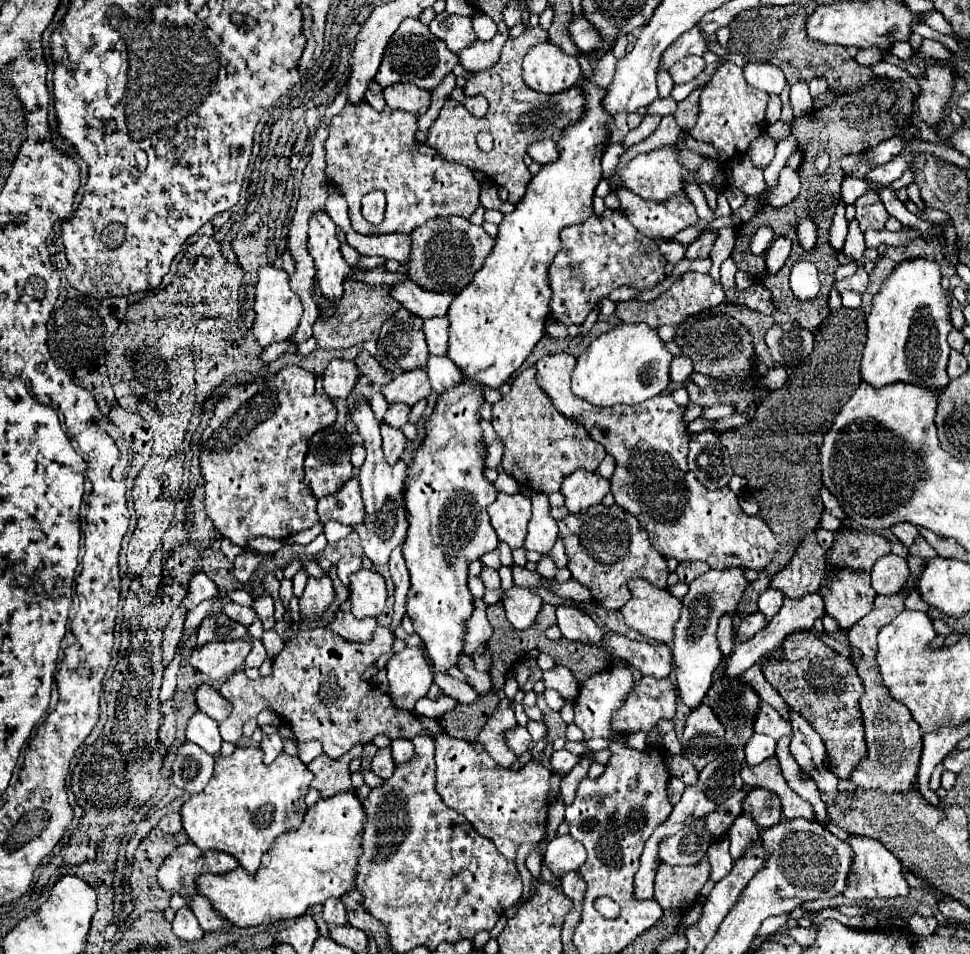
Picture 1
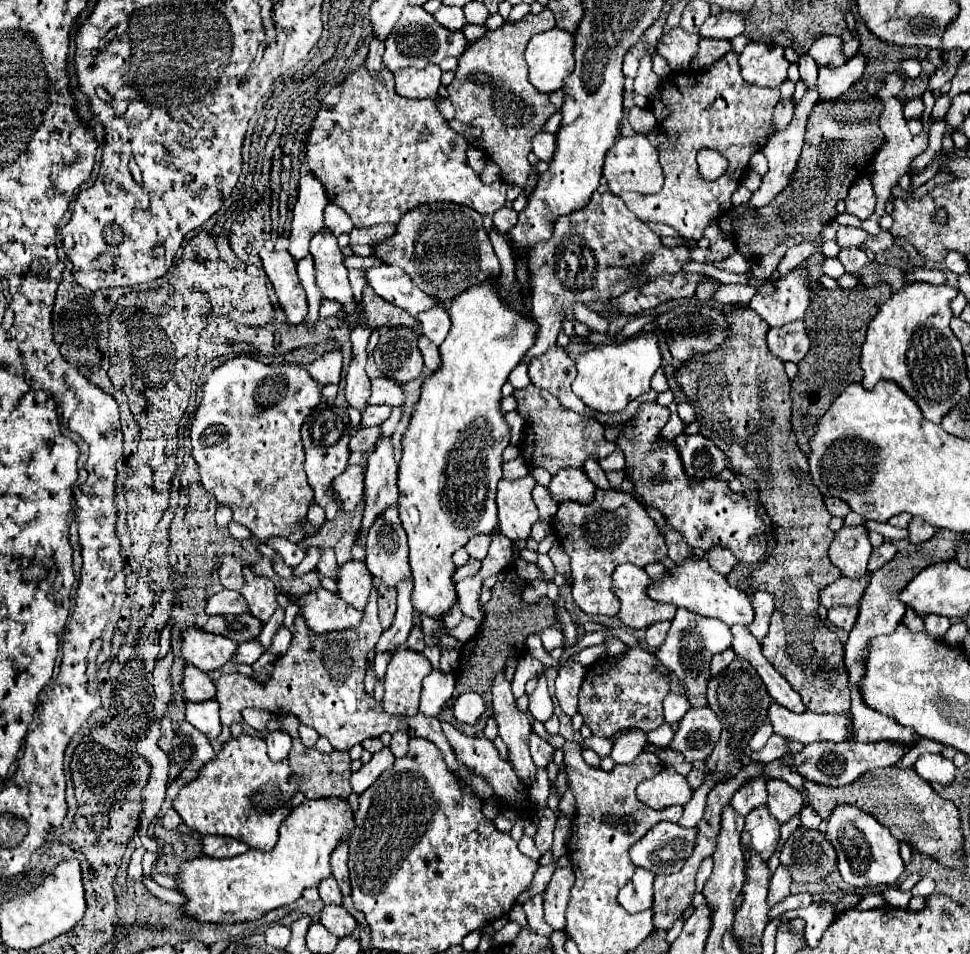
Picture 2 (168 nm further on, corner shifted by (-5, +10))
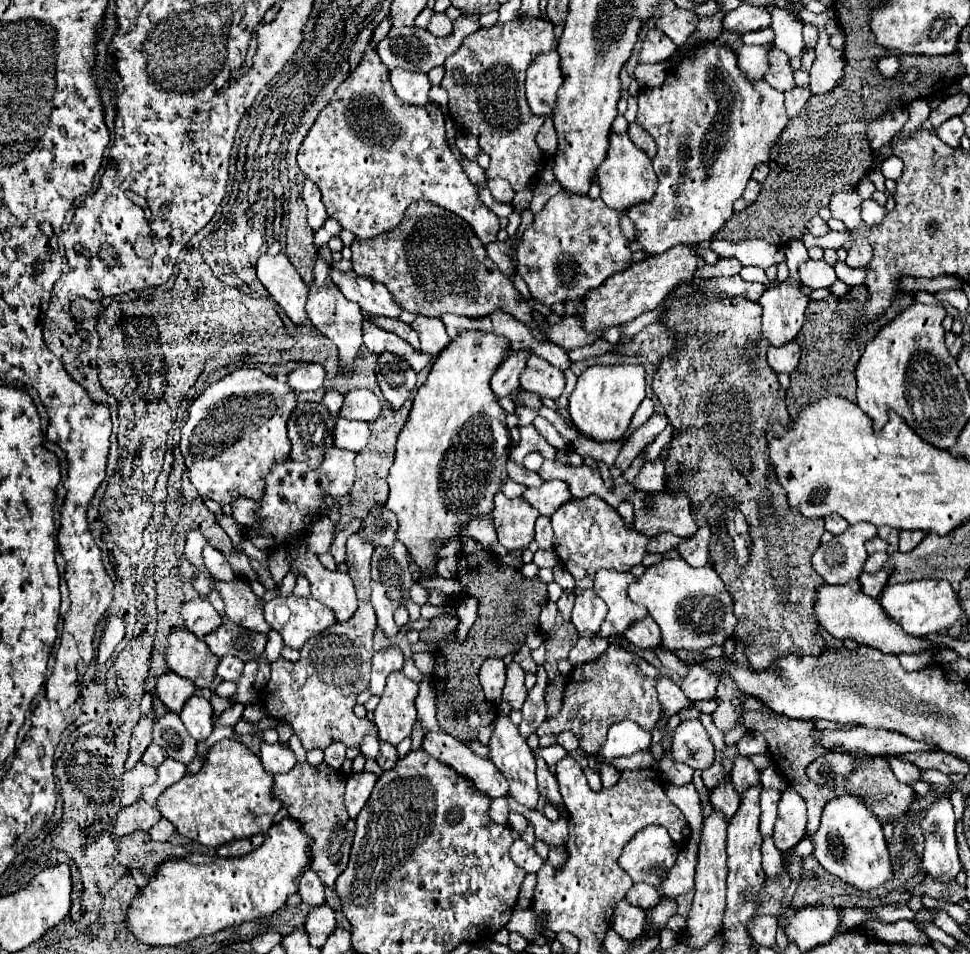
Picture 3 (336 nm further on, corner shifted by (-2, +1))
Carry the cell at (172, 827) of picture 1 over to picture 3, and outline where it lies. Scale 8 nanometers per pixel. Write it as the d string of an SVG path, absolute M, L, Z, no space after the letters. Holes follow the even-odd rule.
M162 818L156 826L152 826L152 828L150 828L150 832L148 832L148 834L150 834L150 838L152 838L152 840L156 840L156 842L166 842L174 832L176 832L176 830L172 828L172 824L168 824L168 820L164 820L164 818Z

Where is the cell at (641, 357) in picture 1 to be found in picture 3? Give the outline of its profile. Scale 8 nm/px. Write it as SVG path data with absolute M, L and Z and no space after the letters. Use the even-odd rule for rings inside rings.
M592 366L580 378L570 394L570 418L582 436L596 442L618 442L624 438L634 412L646 398L644 368L634 366Z

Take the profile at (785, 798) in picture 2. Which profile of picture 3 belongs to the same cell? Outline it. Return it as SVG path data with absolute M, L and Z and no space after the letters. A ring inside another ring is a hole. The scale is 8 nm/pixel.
M788 786L778 802L778 820L772 834L780 852L790 852L806 836L806 818L804 798Z

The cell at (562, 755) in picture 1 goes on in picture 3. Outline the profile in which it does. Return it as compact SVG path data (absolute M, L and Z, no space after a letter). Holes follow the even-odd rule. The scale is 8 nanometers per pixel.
M616 722L608 730L608 740L604 748L600 748L600 756L606 760L618 758L618 756L632 756L634 752L648 750L652 744L652 732L644 730L636 722Z

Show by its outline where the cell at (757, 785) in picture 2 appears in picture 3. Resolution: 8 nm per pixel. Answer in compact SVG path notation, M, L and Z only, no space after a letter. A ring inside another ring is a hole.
M742 754L736 756L730 776L732 776L732 782L736 784L736 792L738 794L744 792L744 788L750 788L752 784L760 782L760 772L752 764L752 760L748 756L742 756Z

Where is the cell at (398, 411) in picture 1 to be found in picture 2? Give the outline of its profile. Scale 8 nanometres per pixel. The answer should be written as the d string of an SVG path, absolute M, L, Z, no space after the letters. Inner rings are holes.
M371 405L371 407L367 407L367 411L363 413L361 427L381 425L383 421L389 419L389 415L391 415L391 407L389 407L389 405Z

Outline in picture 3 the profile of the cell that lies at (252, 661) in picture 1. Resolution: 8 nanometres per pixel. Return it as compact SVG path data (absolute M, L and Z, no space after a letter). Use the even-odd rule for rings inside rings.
M226 656L224 660L220 660L216 674L218 674L222 680L236 682L236 680L242 676L242 668L244 668L244 662L242 662L242 660L236 660L234 656Z

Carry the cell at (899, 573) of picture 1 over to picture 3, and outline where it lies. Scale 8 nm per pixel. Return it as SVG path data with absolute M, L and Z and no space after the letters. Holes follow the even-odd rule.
M872 554L872 556L868 556L868 560L864 564L864 572L868 572L868 574L878 572L886 562L888 562L888 554Z

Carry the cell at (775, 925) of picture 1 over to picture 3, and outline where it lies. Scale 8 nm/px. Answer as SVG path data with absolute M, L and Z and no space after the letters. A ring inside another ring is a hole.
M772 836L764 838L762 842L762 858L764 858L764 872L770 880L778 878L784 870L784 864L782 864L782 852L774 846L772 842Z

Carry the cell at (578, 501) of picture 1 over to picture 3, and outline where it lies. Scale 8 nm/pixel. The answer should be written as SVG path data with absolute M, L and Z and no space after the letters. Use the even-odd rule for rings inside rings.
M548 480L538 488L526 488L522 498L530 506L534 506L542 516L550 516L556 508L560 508L560 504L570 500L572 494L568 492L566 484L562 484L560 480Z

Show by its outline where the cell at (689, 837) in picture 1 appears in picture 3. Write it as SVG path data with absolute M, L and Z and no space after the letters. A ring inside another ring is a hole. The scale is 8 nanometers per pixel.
M646 826L624 846L618 864L634 880L660 886L676 860L676 844L660 826Z

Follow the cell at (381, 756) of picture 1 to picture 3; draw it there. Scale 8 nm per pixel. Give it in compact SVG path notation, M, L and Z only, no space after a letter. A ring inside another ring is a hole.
M362 772L362 774L356 774L356 776L348 776L348 782L346 782L346 796L344 796L344 806L350 814L352 820L356 820L356 816L360 814L362 806L366 804L374 784L376 784L376 774L370 774L370 772Z

